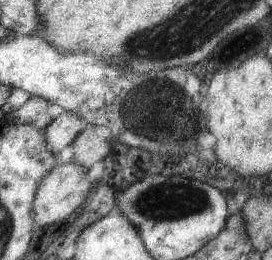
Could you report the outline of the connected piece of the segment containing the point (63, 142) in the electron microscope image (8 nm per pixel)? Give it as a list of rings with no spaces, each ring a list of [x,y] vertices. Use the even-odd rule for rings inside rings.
[[[65,110],[45,127],[47,145],[56,156],[76,140],[82,120],[74,111]]]

